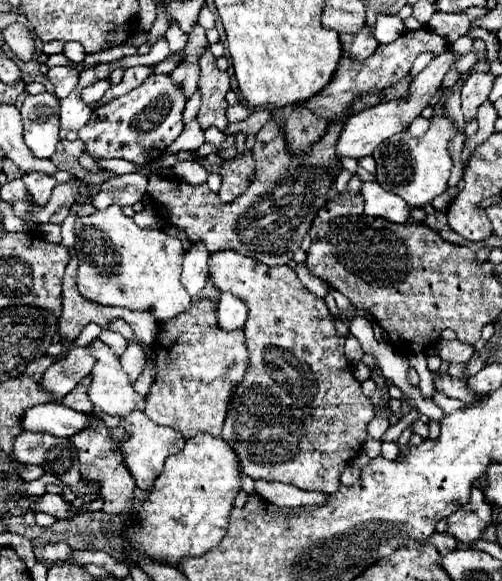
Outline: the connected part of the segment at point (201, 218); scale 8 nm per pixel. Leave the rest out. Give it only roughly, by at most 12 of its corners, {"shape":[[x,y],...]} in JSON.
{"shape":[[276,121],[232,203],[150,175],[156,213],[268,267],[288,265],[336,167],[342,127],[294,157]]}

